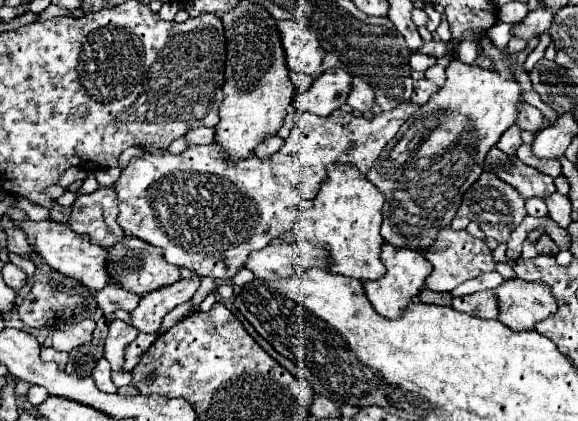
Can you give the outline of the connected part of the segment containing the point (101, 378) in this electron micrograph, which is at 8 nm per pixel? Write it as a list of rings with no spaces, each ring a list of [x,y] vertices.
[[[101,358],[101,362],[97,362],[97,366],[95,366],[95,370],[93,370],[91,376],[93,376],[95,384],[97,384],[103,392],[107,392],[107,394],[117,392],[117,386],[115,386],[113,380],[111,380],[111,368],[109,368],[109,362],[107,362],[105,358]]]

